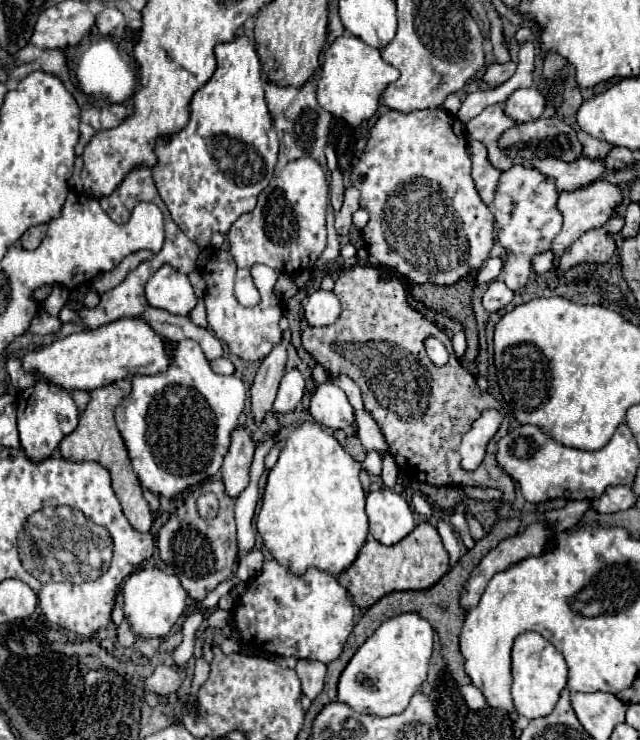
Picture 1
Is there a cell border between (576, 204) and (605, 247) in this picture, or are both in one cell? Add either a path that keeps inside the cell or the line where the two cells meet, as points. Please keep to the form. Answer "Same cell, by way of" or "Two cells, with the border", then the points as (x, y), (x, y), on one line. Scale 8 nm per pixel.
Two cells, with the border (554, 267), (557, 267), (563, 252), (577, 238), (580, 238), (589, 230), (602, 228), (613, 217), (613, 213), (616, 212)

